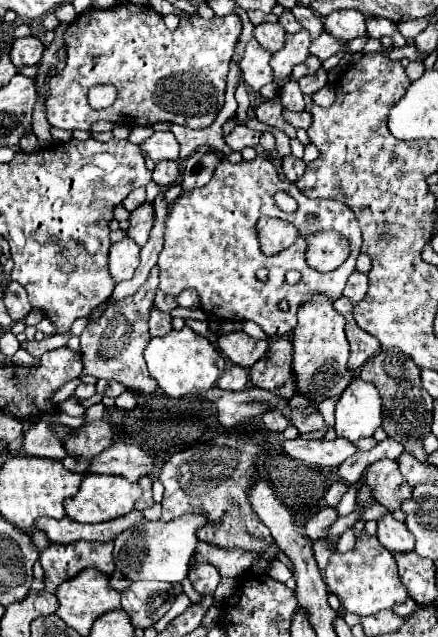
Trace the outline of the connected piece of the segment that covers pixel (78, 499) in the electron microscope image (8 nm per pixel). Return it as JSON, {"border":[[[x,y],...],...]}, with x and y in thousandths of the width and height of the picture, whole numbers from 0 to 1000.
{"border":[[[192,746],[178,774],[146,786],[146,802],[151,802],[155,815],[178,818],[178,821],[237,821],[237,818],[256,818],[256,815],[292,805],[306,796],[320,774],[324,774],[320,761],[283,755],[283,749]]]}

